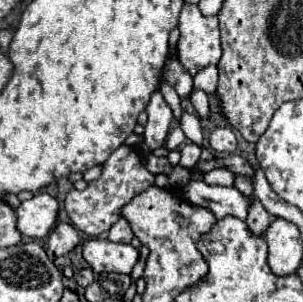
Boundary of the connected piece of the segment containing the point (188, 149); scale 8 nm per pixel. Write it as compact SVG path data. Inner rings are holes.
M188 143L182 147L182 159L180 159L180 167L186 167L186 169L192 169L198 161L200 161L200 153L202 153L202 147L196 145L196 143Z

